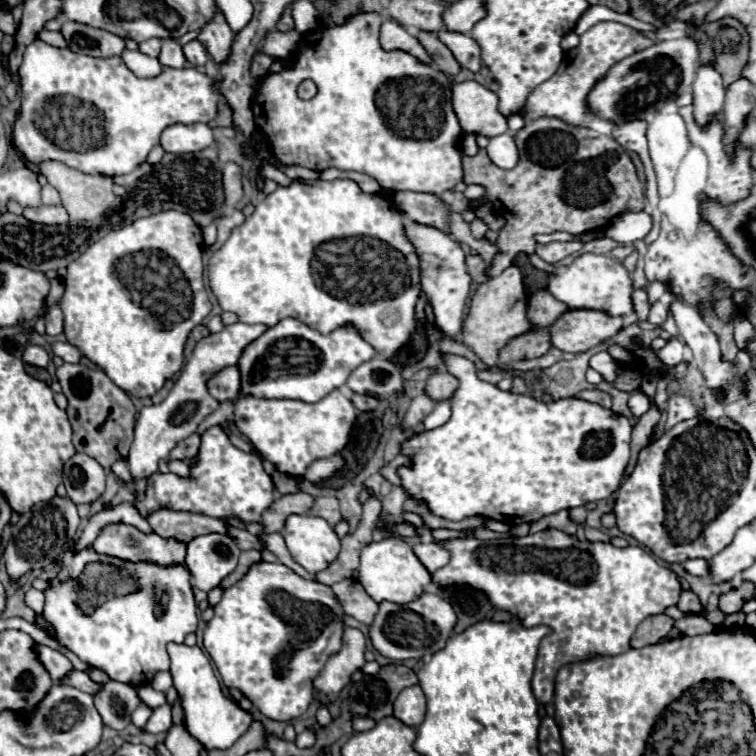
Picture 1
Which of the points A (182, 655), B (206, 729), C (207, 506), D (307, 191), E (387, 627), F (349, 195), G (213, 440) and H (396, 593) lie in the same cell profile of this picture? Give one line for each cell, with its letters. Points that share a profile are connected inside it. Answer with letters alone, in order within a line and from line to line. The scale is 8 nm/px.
A B
C G
D F
E
H

